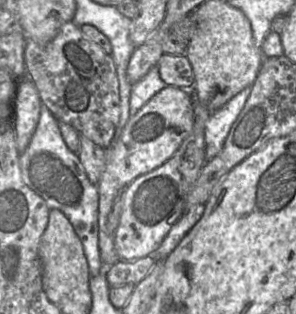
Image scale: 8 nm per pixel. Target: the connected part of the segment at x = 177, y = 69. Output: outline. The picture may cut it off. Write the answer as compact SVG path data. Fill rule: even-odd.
M164 53L158 62L161 79L166 86L191 90L194 85L194 73L186 55Z

